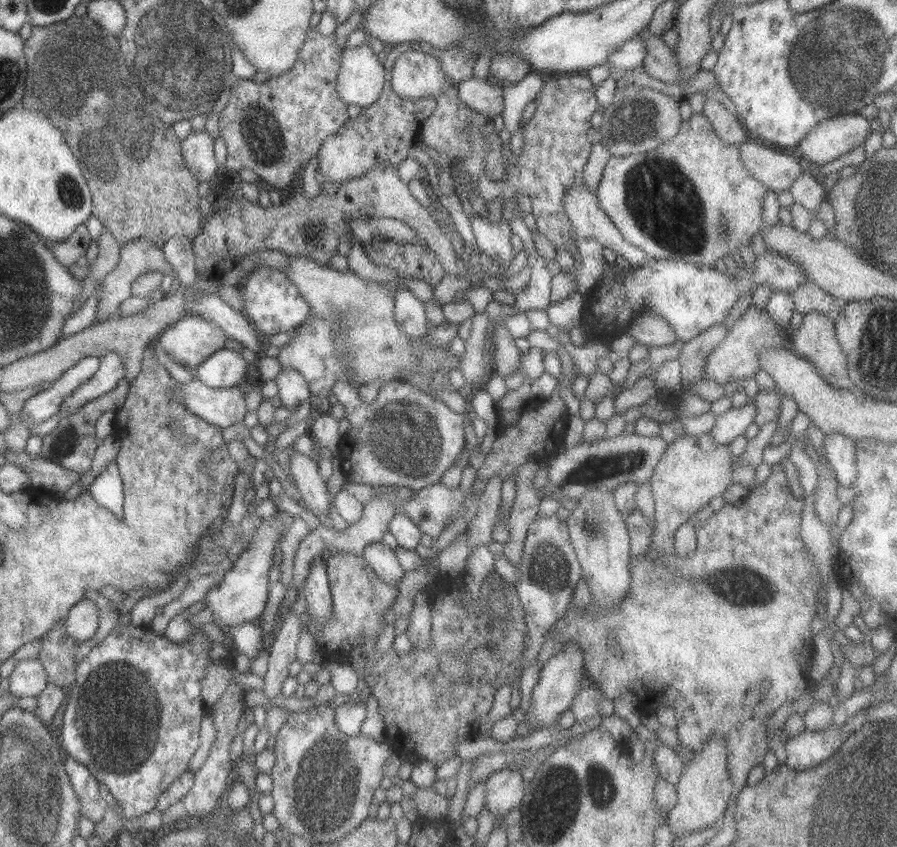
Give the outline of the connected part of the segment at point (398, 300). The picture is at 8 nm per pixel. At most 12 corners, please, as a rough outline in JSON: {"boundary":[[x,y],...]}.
{"boundary":[[395,292],[393,318],[410,338],[427,332],[424,304]]}

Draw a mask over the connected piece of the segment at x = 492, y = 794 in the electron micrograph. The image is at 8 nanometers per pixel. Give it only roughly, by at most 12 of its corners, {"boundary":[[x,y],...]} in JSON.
{"boundary":[[505,767],[484,781],[484,809],[496,822],[520,806],[521,775]]}

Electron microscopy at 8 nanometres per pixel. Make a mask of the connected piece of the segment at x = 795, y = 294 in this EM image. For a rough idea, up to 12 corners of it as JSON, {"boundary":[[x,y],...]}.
{"boundary":[[808,281],[790,295],[794,312],[833,316],[835,298]]}

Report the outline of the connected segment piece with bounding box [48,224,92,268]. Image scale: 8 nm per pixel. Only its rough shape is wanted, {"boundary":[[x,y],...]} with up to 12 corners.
{"boundary":[[79,224],[65,240],[48,247],[54,260],[68,268],[85,254],[91,241]]}

